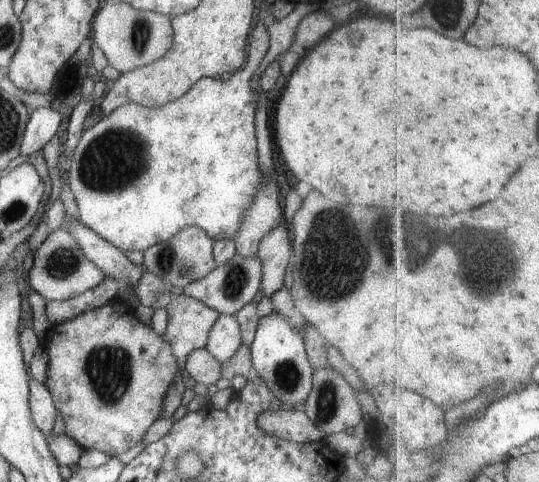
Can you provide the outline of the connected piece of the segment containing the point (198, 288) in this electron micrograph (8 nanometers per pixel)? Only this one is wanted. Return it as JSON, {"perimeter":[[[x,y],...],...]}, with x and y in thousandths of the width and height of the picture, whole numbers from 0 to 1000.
{"perimeter":[[[436,525],[419,546],[401,552],[378,575],[347,589],[340,608],[371,622],[410,654],[434,654],[473,614],[473,606],[482,598],[484,571],[482,539],[477,531],[453,533]]]}

